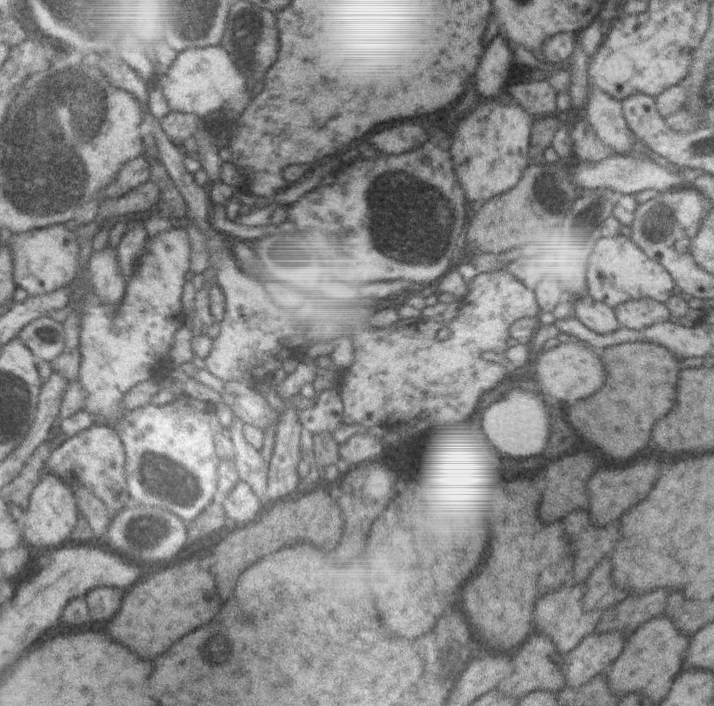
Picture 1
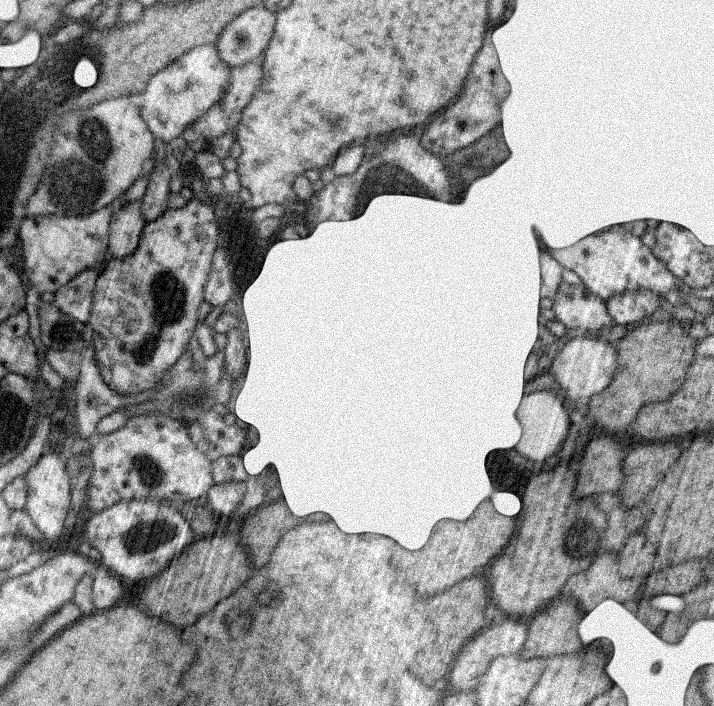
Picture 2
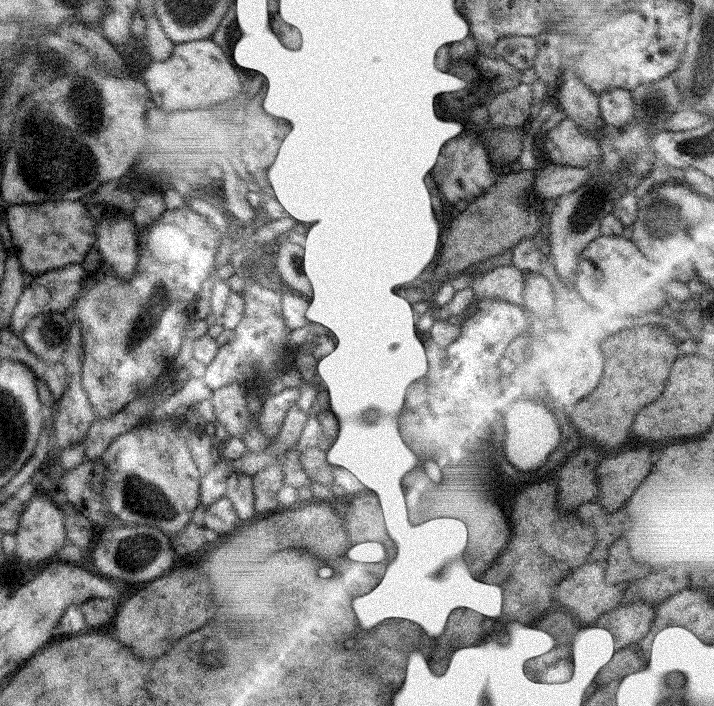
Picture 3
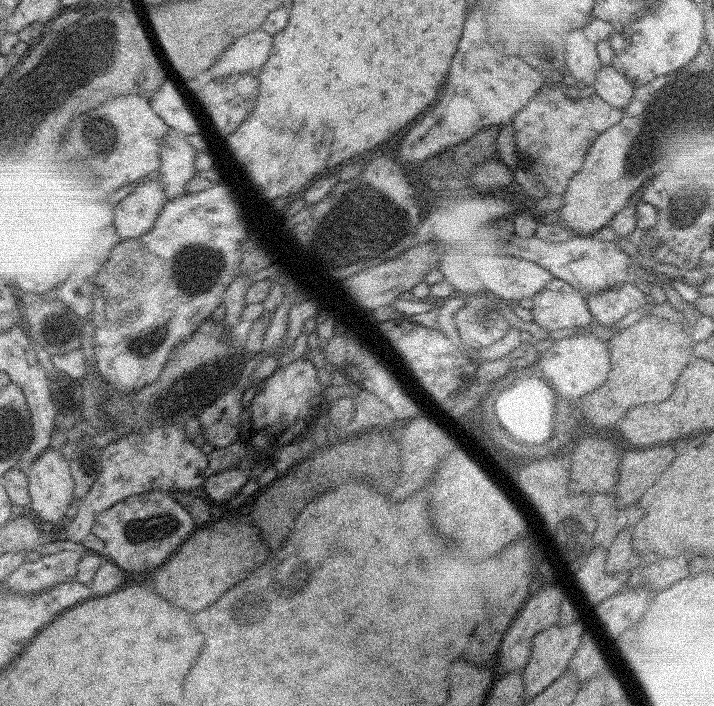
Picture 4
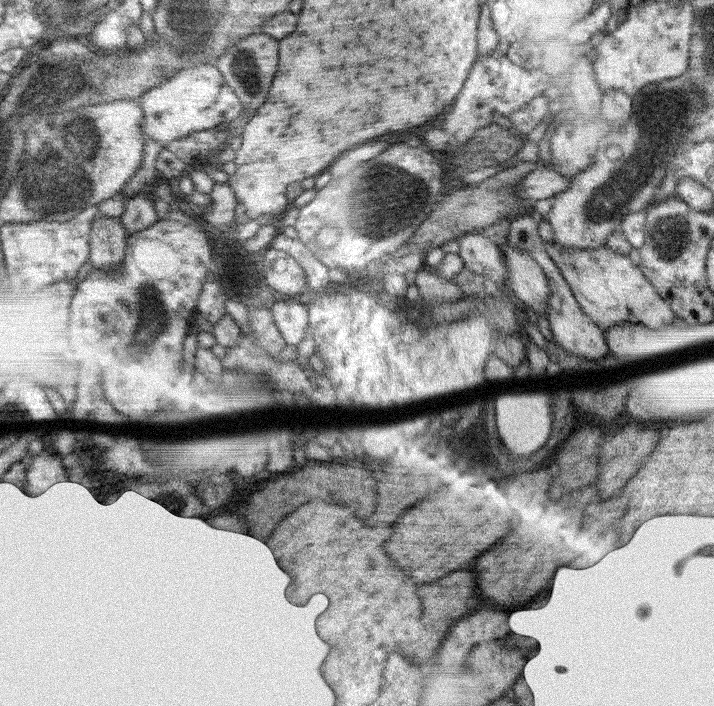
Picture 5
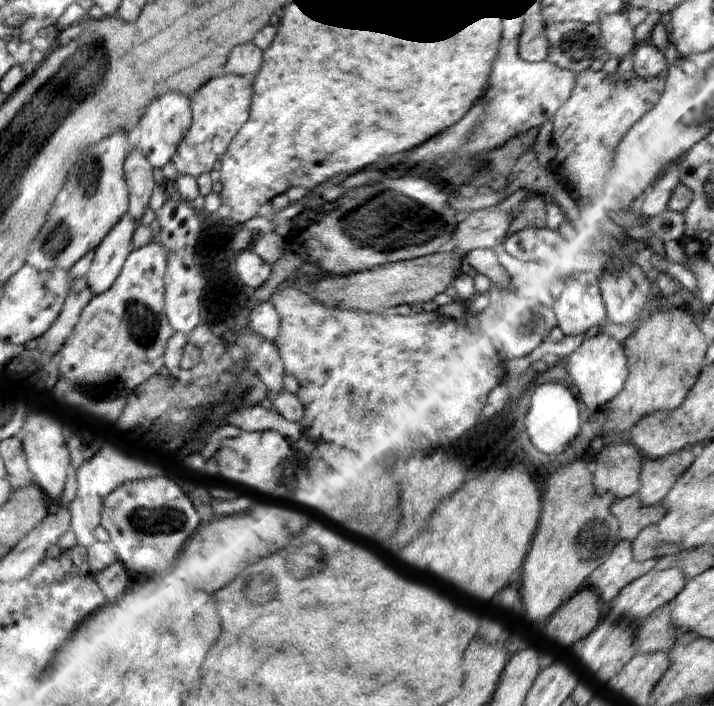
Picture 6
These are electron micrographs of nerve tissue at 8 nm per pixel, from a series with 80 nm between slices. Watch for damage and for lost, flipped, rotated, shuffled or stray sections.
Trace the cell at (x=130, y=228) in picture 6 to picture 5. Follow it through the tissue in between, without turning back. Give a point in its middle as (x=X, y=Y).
(x=109, y=237)

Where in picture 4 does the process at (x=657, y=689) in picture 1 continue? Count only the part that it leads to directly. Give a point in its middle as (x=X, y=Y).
(x=682, y=612)

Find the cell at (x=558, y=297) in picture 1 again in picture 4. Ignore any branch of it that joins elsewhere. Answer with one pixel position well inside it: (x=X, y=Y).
(x=511, y=279)

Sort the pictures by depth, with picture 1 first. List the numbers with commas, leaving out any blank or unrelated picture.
1, 3, 5, 2, 4, 6

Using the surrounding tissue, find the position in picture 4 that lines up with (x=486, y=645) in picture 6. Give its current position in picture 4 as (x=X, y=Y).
(x=482, y=656)

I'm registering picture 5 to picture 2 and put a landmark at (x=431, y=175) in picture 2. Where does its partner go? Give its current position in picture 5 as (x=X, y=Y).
(x=424, y=169)

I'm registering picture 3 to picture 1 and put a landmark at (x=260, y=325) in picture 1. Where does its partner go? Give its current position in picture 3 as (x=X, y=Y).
(x=268, y=334)

